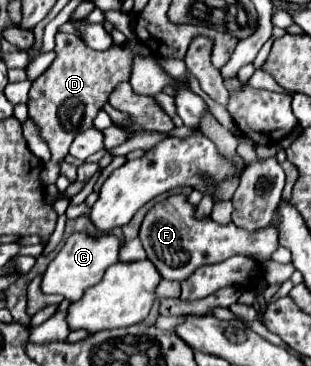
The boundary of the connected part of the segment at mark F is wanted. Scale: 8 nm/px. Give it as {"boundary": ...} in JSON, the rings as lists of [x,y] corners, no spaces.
{"boundary":[[[176,195],[154,205],[148,211],[140,227],[140,241],[146,249],[148,259],[156,265],[158,273],[164,279],[184,281],[198,267],[220,263],[232,255],[254,255],[262,263],[268,261],[278,247],[278,231],[274,227],[266,227],[256,233],[246,233],[246,229],[240,229],[232,223],[218,225],[212,219],[198,221],[194,217],[194,205],[190,205],[186,197]]]}

